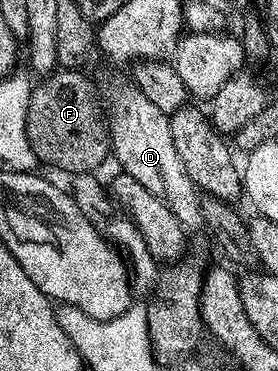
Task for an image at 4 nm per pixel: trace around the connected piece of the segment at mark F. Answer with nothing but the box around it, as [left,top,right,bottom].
[26,68,110,175]

